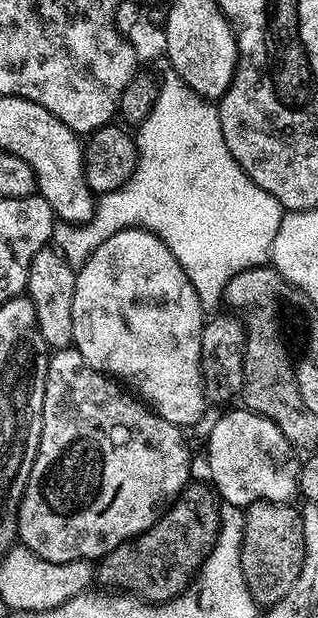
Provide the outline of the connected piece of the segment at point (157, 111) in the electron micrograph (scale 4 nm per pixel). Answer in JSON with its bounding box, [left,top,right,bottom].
[57,70,285,310]

